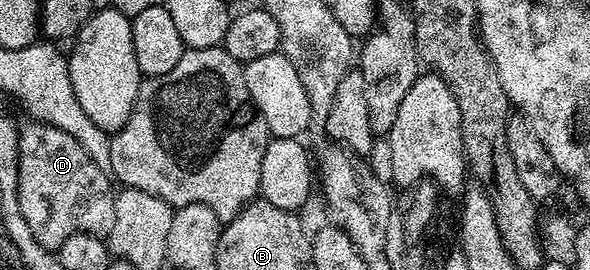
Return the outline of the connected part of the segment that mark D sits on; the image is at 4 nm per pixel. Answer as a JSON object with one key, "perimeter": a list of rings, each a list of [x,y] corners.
{"perimeter":[[[28,121],[20,132],[20,183],[16,186],[22,217],[34,233],[34,241],[53,253],[59,252],[66,237],[79,231],[107,237],[114,229],[116,195],[109,172],[88,156],[86,149],[51,123]]]}

